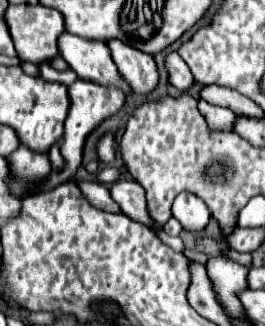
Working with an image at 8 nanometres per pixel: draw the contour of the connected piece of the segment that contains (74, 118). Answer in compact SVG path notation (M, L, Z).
M77 78L69 88L69 100L71 100L71 106L69 106L69 114L67 114L67 120L65 120L65 134L63 134L63 142L61 142L60 151L65 158L65 168L61 172L53 172L49 174L47 182L43 182L41 190L51 190L55 188L57 184L73 178L75 170L81 166L81 154L83 154L83 142L87 138L87 134L97 126L101 124L105 118L109 118L111 114L115 114L123 102L125 102L125 96L123 96L123 90L115 88L115 86L101 86L97 82L89 82L89 80L81 80Z

